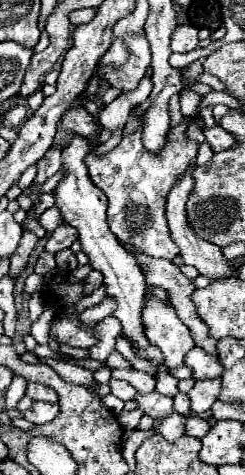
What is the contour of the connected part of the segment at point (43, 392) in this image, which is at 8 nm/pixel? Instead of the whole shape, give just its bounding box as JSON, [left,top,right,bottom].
[27,383,57,403]

